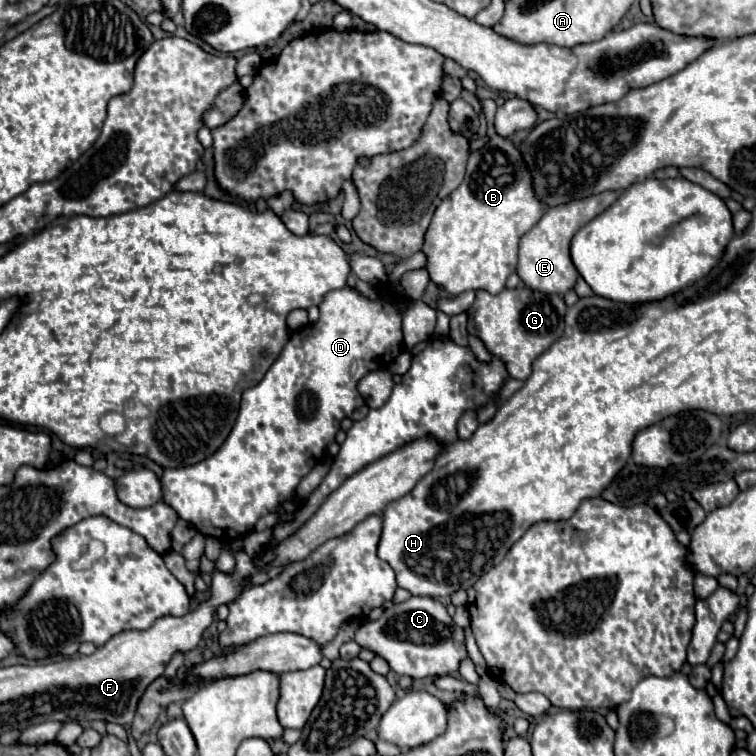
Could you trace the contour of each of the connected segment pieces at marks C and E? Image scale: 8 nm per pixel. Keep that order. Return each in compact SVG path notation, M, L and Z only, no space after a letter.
M412 595L408 601L392 605L380 619L360 625L354 641L384 657L398 675L410 675L412 679L450 675L458 671L460 661L468 657L464 629L458 627L446 607L432 597Z
M604 191L584 199L574 199L570 203L562 203L556 207L546 207L546 213L540 217L540 221L520 239L520 261L518 261L520 279L528 287L538 291L548 291L558 295L564 295L566 291L570 291L578 279L578 271L570 259L570 239L580 227L584 227L604 209L608 209L616 199L618 199L616 191Z

